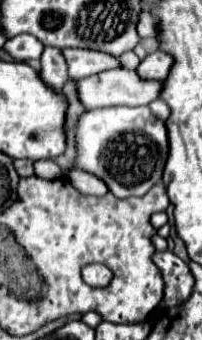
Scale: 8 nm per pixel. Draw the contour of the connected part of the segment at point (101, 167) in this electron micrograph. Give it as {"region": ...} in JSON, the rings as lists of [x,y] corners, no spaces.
{"region":[[[104,107],[80,115],[76,125],[76,159],[70,169],[96,175],[116,197],[140,197],[162,179],[166,153],[166,127],[148,107]]]}

